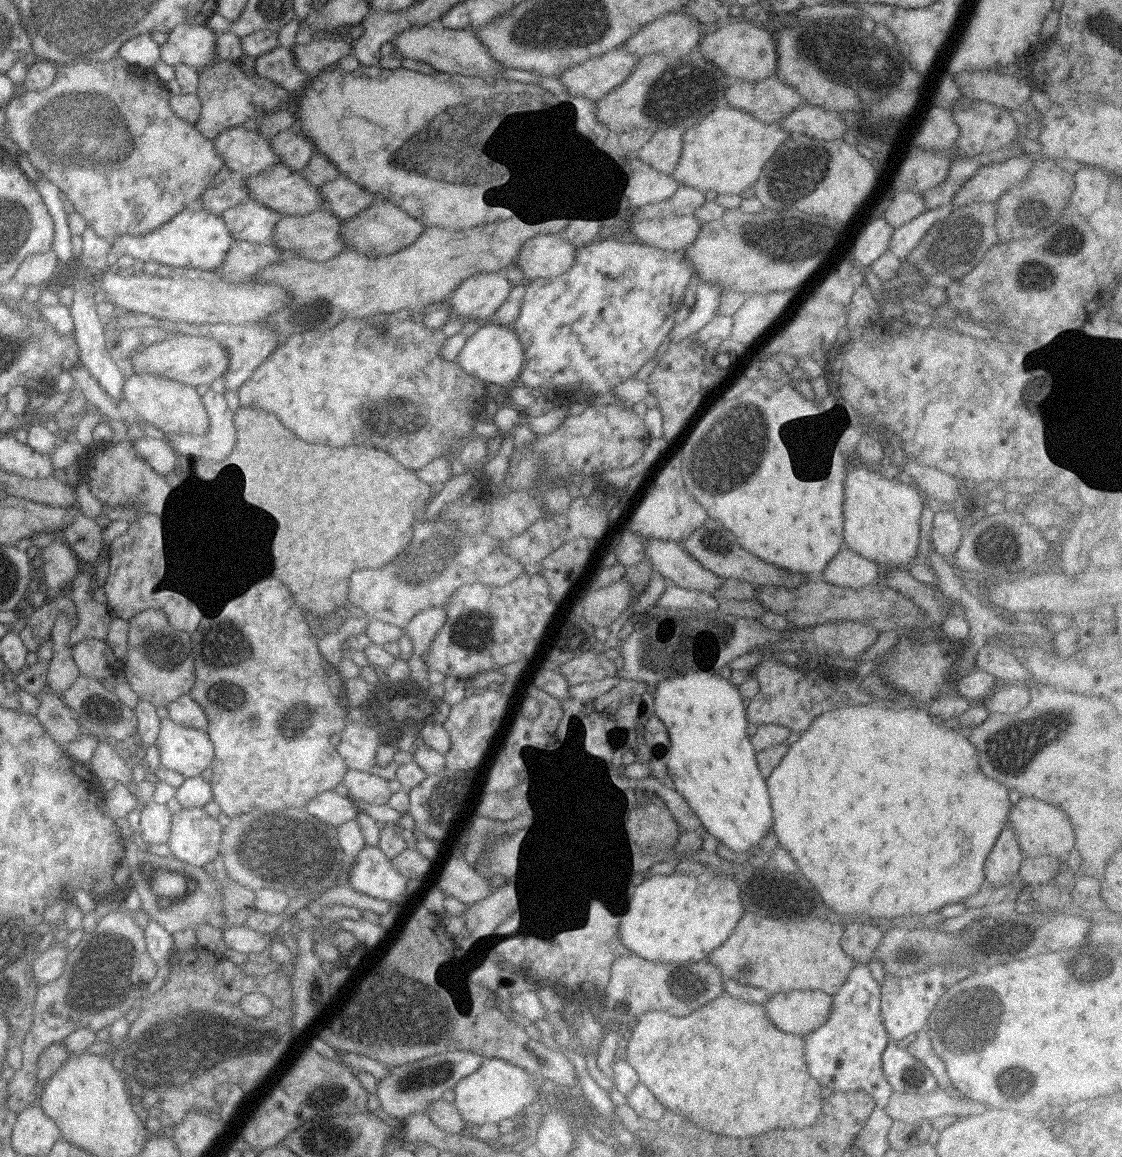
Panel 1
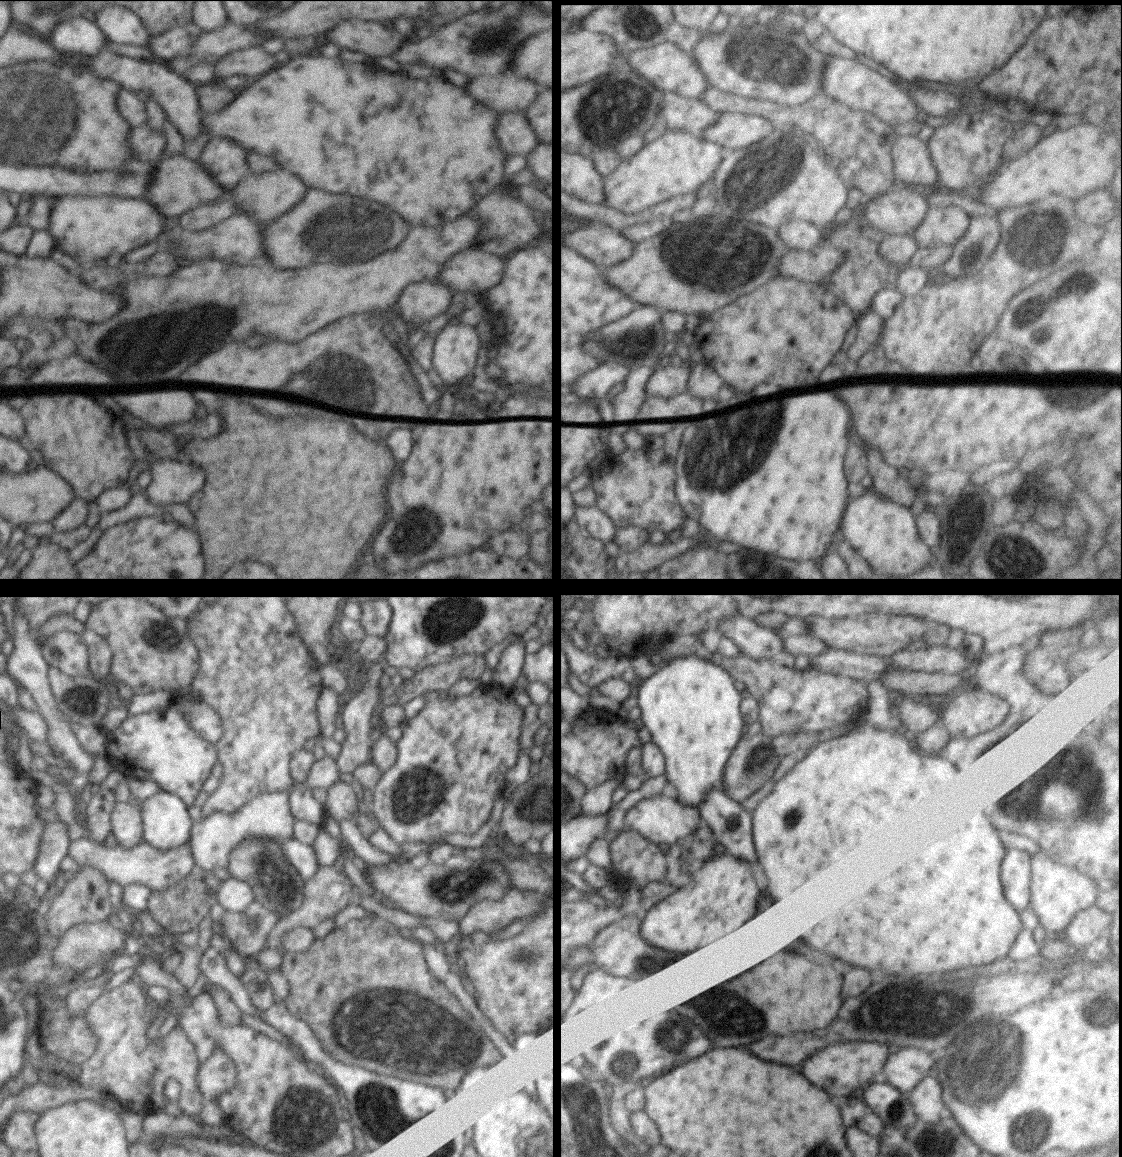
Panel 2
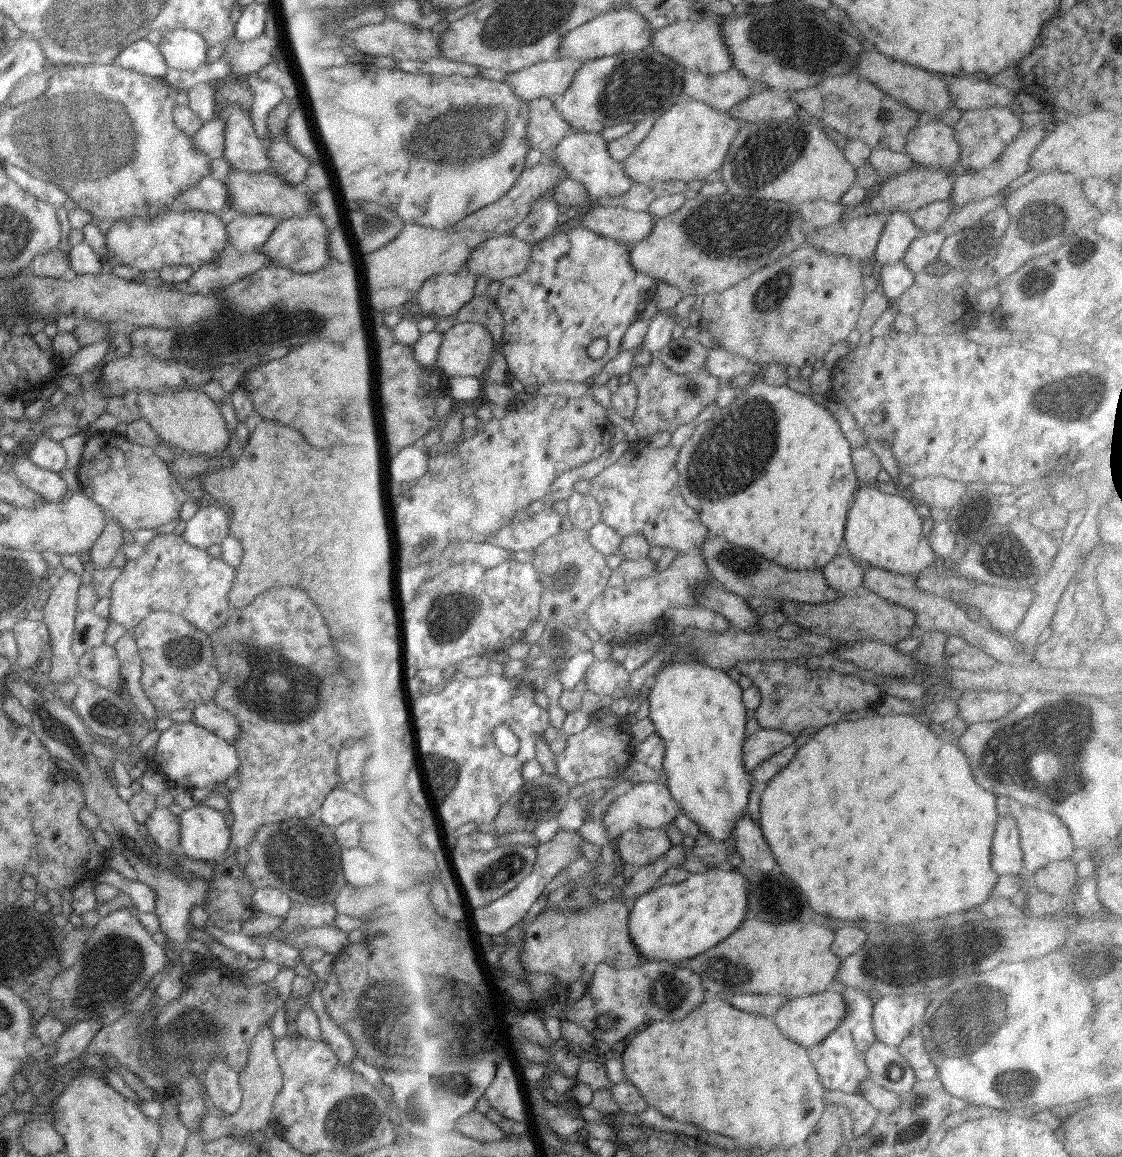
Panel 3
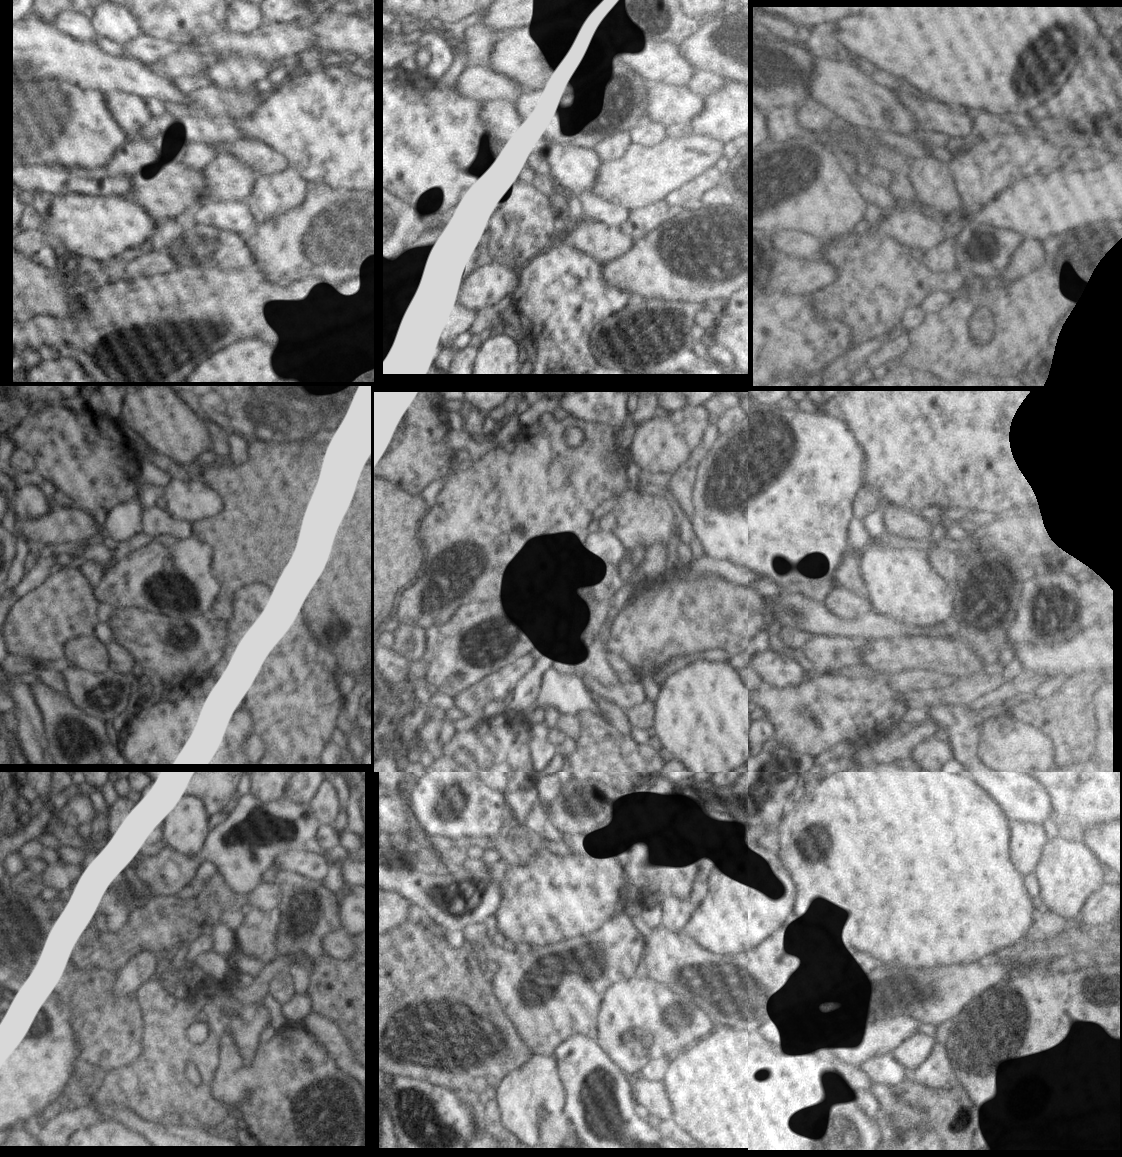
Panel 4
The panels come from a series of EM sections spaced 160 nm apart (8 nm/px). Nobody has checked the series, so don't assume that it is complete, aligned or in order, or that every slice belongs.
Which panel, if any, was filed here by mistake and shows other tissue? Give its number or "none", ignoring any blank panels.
none

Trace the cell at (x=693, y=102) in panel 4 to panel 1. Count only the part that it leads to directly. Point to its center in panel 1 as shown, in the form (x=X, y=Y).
(x=770, y=100)

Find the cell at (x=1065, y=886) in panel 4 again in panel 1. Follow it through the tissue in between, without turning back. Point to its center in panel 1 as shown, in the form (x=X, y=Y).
(x=1043, y=830)

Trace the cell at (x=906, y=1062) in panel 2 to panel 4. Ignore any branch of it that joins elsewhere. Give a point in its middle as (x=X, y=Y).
(x=912, y=1053)

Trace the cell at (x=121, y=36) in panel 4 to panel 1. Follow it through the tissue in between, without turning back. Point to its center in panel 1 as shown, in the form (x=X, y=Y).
(x=192, y=45)

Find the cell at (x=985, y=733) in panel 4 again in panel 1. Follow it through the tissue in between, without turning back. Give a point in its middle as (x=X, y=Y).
(x=1014, y=696)

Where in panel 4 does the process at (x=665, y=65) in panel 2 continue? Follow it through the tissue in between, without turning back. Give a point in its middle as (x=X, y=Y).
(x=655, y=62)

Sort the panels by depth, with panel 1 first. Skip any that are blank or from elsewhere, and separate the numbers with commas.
1, 3, 2, 4

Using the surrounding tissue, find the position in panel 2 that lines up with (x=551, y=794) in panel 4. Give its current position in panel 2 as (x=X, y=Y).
(x=516, y=796)

